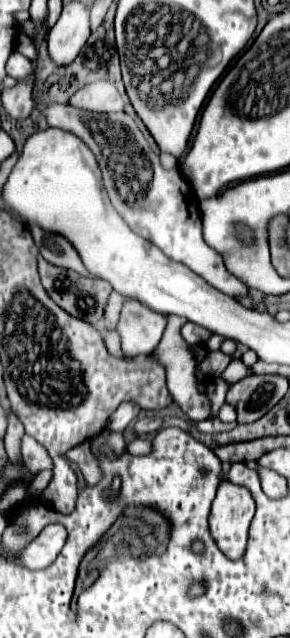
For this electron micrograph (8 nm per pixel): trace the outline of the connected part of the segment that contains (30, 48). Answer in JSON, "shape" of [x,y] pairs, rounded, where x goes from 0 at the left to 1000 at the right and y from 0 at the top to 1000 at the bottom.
{"shape":[[[69,52],[69,55],[62,55],[55,80],[76,83],[76,86],[90,86],[103,96],[124,96],[124,92],[131,92],[131,80],[117,77],[117,67],[103,64],[103,58],[90,58],[90,52]]]}

